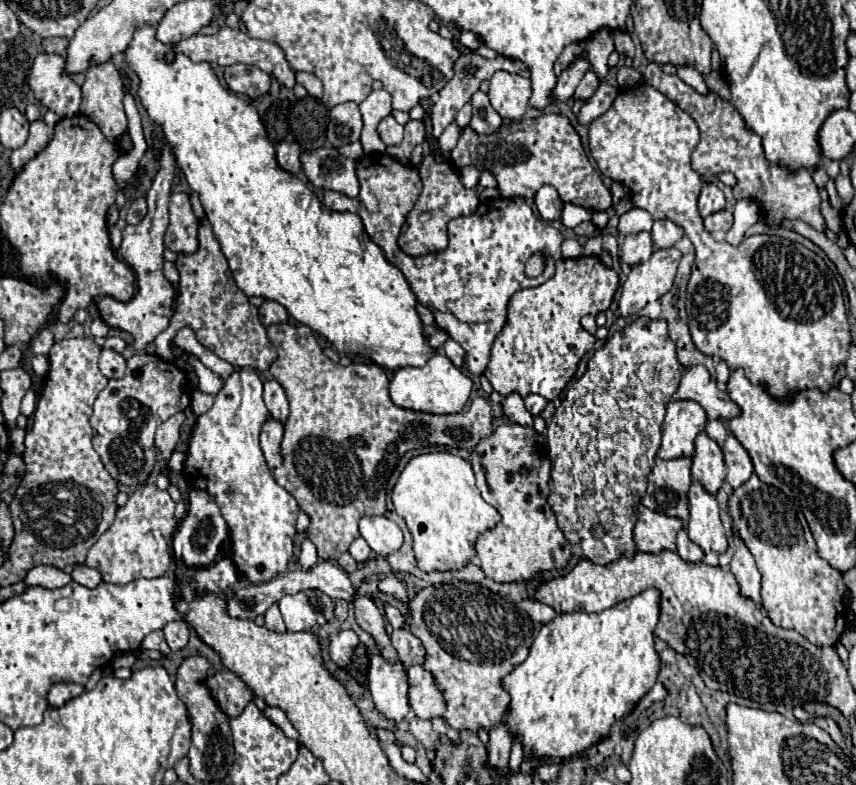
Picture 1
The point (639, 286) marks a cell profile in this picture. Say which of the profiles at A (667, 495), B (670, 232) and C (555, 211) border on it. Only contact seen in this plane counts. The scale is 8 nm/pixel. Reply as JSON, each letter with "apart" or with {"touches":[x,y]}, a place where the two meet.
{"A":"apart","B":{"touches":[664,248]},"C":"apart"}

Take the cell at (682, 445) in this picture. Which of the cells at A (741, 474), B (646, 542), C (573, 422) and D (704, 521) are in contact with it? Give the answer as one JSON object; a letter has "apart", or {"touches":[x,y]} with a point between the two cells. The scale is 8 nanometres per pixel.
{"A":"apart","B":"apart","C":{"touches":[661,425]},"D":"apart"}

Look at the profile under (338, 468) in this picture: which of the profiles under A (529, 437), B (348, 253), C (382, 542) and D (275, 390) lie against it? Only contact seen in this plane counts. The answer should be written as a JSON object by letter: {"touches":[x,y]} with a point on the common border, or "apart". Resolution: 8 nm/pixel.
{"A":{"touches":[484,438]},"B":{"touches":[307,326]},"C":{"touches":[363,517]},"D":{"touches":[285,396]}}

